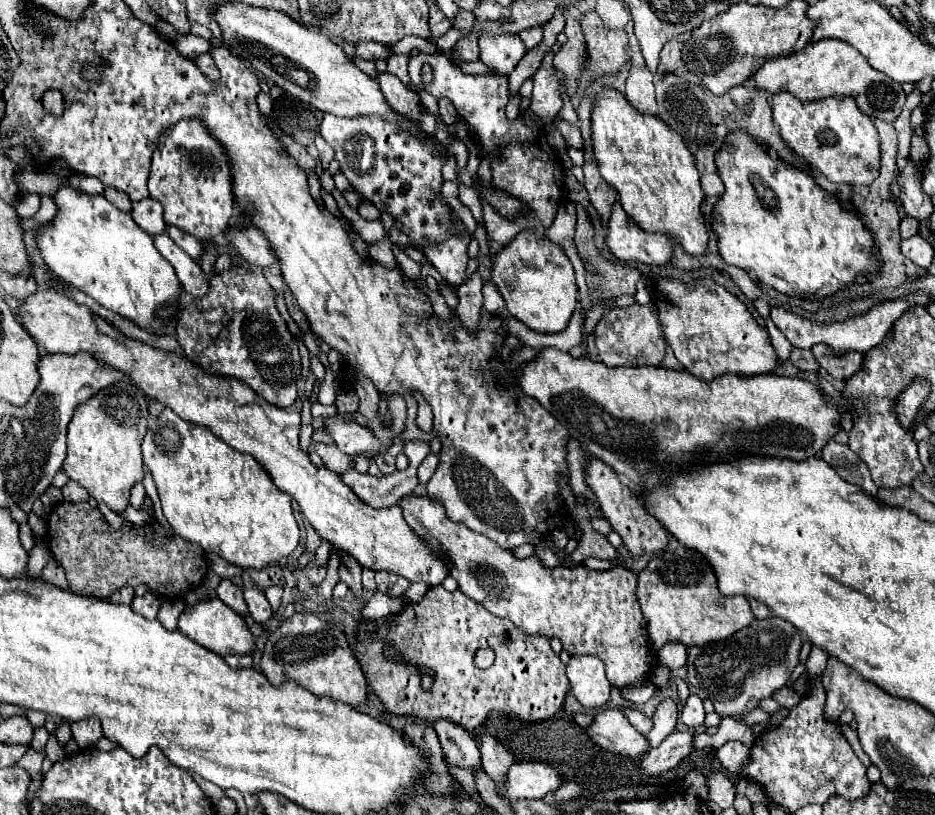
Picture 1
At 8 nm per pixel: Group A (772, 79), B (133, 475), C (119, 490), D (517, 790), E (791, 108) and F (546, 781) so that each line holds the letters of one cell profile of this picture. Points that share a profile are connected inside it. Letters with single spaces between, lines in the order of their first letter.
A
B C
D F
E

